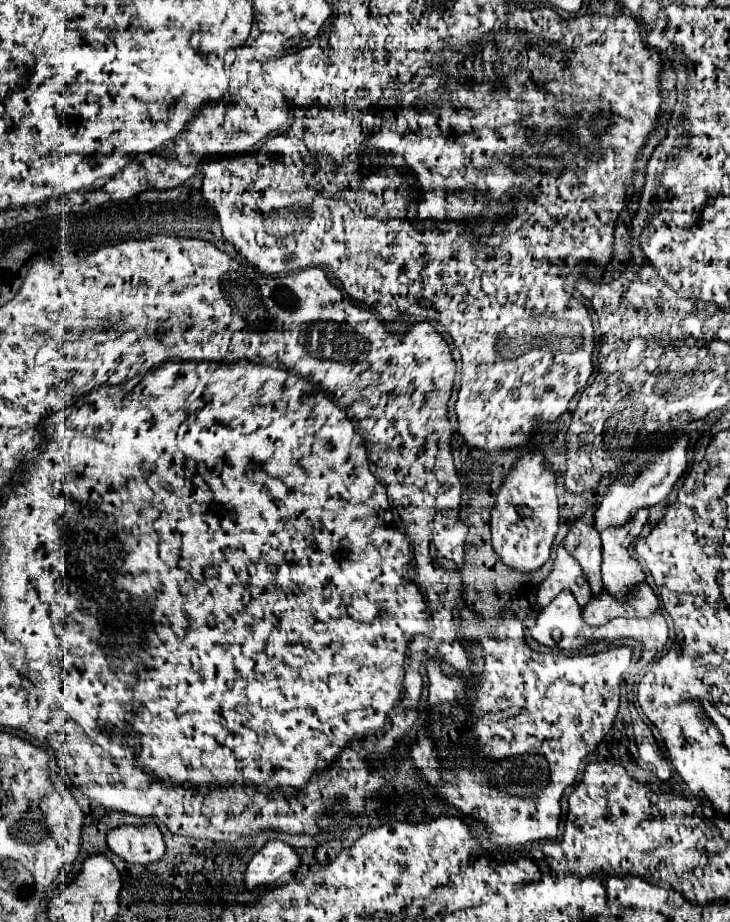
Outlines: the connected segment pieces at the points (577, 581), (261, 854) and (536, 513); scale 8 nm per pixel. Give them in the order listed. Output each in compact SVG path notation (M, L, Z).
M559 546L557 558L553 562L553 570L551 570L549 578L543 580L539 586L537 606L545 608L563 590L573 592L573 596L577 596L577 604L581 604L581 608L585 608L585 604L589 602L591 588L589 588L587 580L583 578L581 566L577 564L577 560L573 560L573 556L569 556L569 552L563 546Z
M267 842L249 862L245 872L245 888L255 890L259 886L275 882L279 876L293 872L299 866L299 858L293 848L287 848L281 842Z
M529 452L519 458L517 466L509 472L501 490L497 492L497 500L491 510L493 550L497 552L497 556L505 566L529 574L549 560L557 528L559 528L559 506L557 506L553 470L545 466L545 458L539 452Z

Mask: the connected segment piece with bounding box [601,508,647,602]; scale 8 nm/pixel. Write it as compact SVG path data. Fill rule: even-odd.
M647 510L631 514L629 522L621 528L607 528L601 532L603 542L603 566L601 578L605 588L620 602L626 601L627 594L645 580L645 574L637 560L631 558L629 548L635 536L647 522Z

